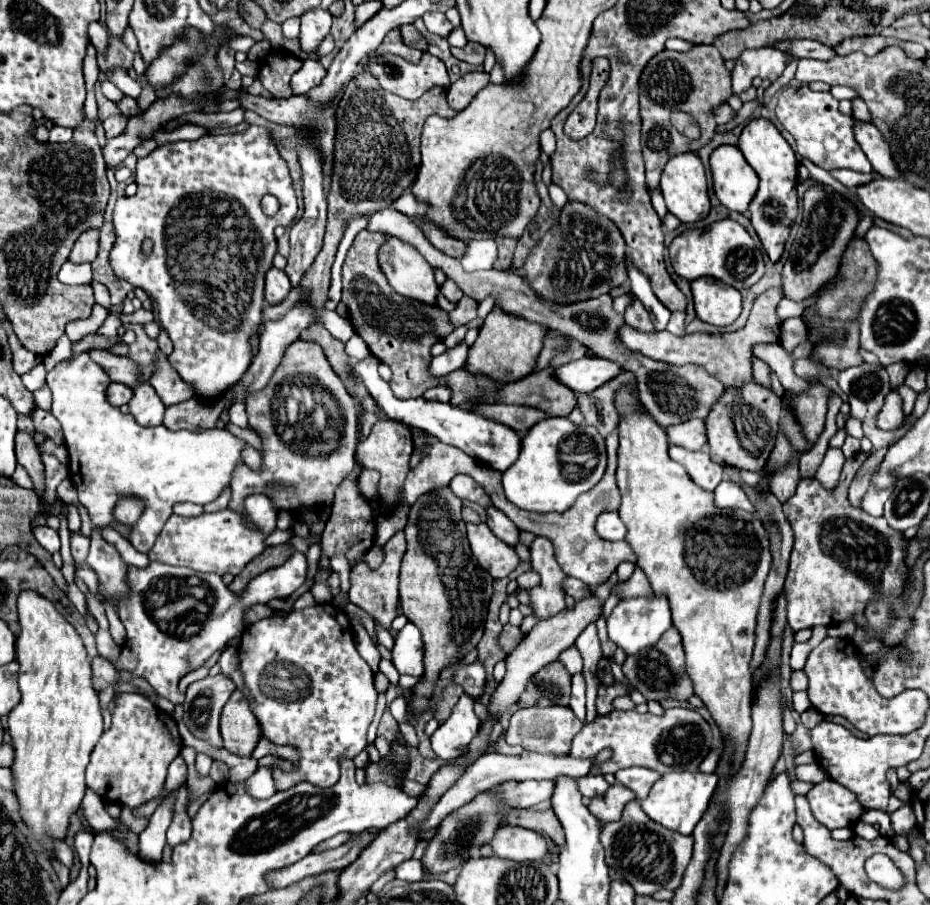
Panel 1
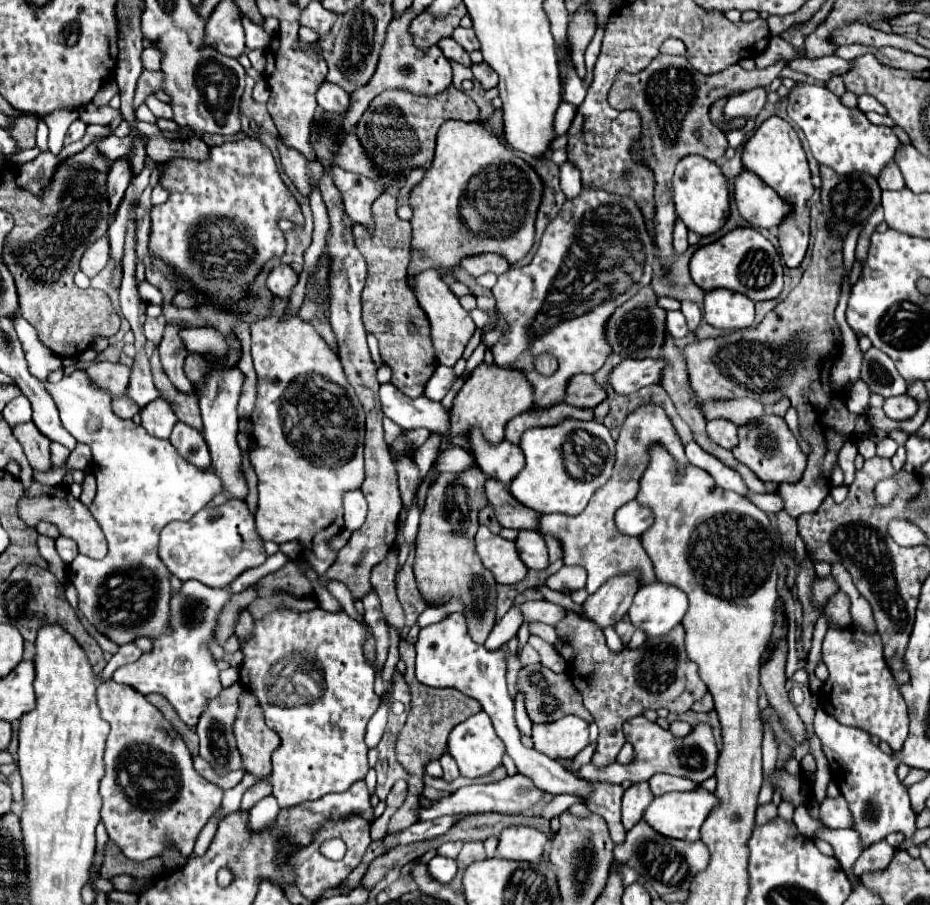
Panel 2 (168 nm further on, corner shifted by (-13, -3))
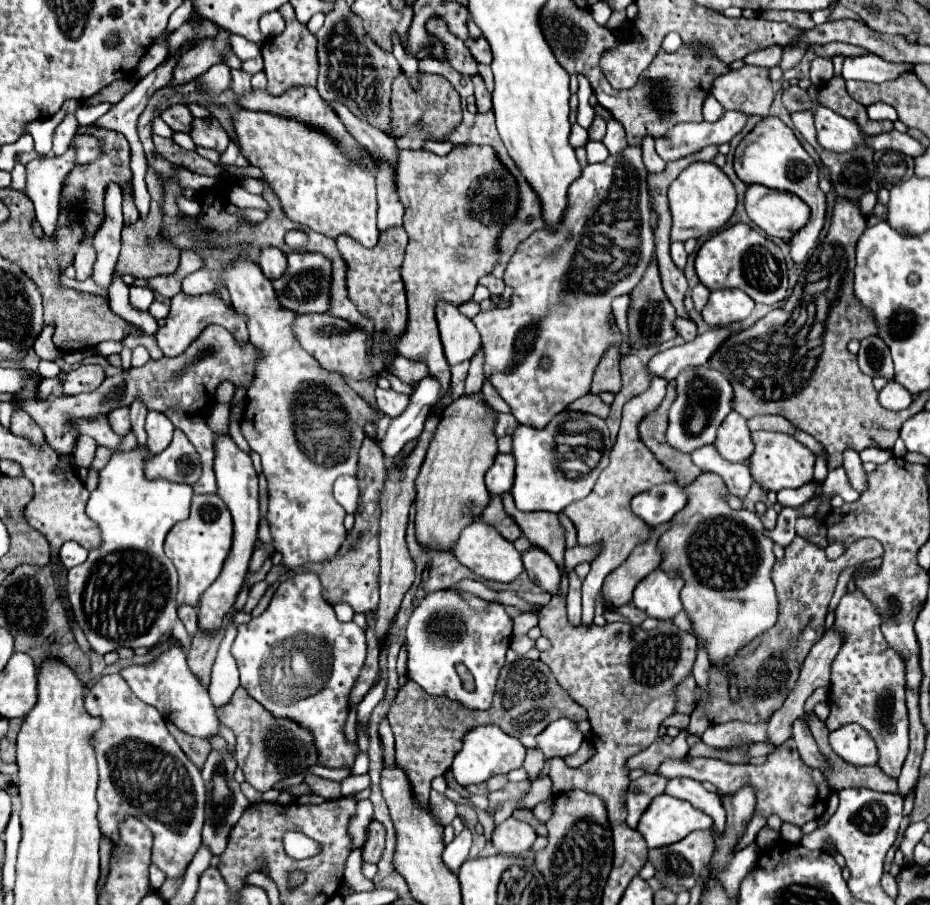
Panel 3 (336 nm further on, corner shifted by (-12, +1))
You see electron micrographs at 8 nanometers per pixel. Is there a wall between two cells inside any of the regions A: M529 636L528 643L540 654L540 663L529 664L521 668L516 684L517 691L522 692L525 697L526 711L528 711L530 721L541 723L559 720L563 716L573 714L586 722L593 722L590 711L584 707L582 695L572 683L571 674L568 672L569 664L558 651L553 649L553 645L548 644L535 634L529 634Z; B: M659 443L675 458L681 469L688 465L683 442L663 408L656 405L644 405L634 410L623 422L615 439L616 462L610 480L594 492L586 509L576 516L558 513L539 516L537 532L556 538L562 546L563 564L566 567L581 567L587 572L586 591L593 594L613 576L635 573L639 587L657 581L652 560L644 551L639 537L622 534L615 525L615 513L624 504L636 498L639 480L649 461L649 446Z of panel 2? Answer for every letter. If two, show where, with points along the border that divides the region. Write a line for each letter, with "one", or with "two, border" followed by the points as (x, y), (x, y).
A: two, border (540, 663), (556, 672), (567, 671)
B: one

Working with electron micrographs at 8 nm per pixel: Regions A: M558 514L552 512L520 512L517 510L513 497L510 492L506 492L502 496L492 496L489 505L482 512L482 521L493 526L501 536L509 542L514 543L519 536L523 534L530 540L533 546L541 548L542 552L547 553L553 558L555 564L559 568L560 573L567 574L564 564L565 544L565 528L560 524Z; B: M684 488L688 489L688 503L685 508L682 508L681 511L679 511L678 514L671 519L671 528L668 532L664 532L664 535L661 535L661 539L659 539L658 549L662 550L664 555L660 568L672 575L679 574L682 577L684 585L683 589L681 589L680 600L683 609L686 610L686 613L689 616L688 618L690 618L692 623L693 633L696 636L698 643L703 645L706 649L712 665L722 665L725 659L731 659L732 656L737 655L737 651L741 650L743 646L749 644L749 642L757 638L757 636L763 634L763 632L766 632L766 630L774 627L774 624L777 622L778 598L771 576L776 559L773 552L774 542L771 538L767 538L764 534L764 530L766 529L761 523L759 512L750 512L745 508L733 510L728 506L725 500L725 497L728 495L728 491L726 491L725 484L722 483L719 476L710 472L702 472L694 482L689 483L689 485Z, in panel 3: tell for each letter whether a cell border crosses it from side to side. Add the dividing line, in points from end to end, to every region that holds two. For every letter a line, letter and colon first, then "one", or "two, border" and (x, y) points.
A: two, border (502, 496), (504, 509), (512, 517), (522, 533)
B: one

